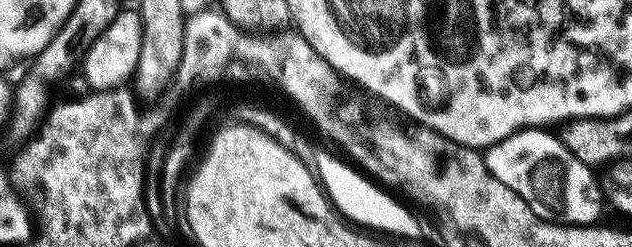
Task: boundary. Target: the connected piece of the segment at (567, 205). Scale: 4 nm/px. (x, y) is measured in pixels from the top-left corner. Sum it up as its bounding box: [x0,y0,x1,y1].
[484,126,603,224]

